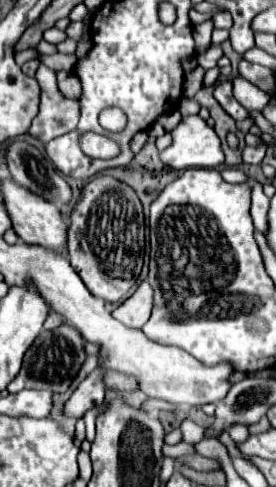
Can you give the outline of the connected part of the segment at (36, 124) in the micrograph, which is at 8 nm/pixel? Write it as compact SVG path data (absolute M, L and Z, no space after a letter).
M45 64L39 66L35 78L41 86L41 106L39 106L39 114L31 122L29 134L39 142L47 144L49 140L73 132L77 128L79 102L67 100L59 92L57 74Z

